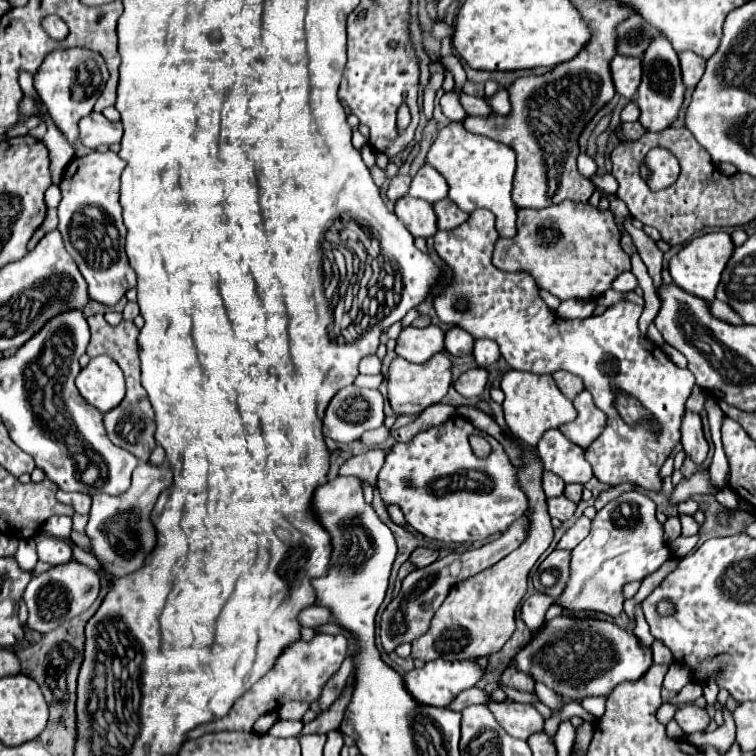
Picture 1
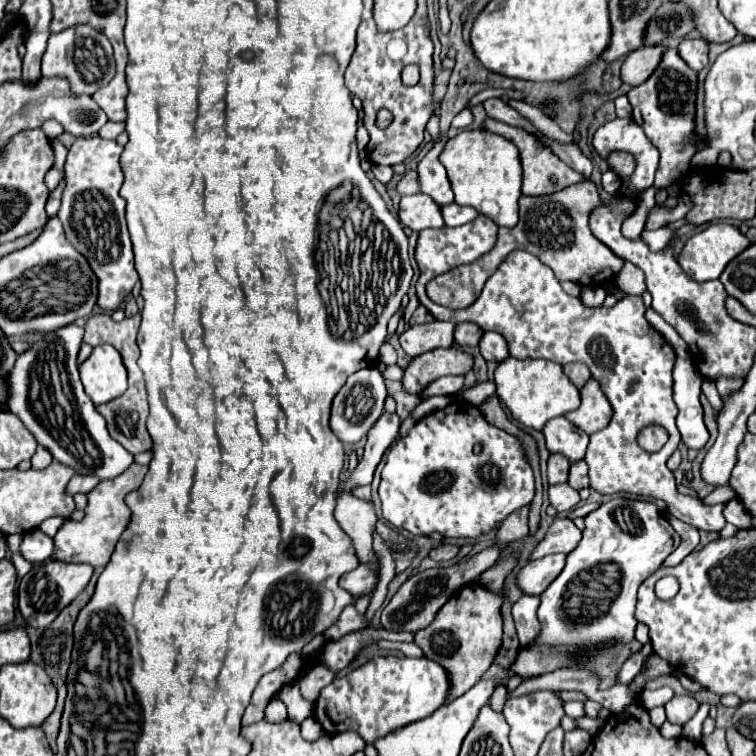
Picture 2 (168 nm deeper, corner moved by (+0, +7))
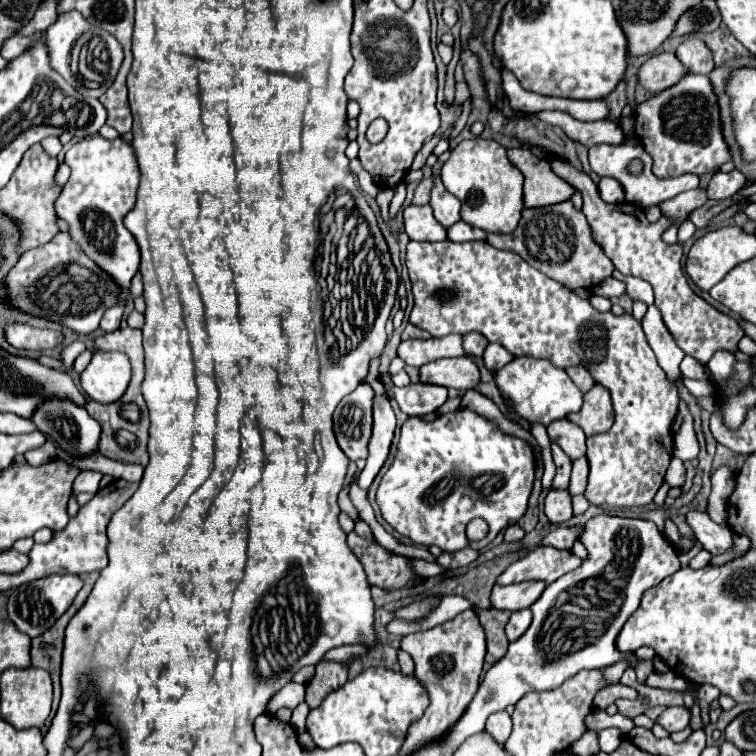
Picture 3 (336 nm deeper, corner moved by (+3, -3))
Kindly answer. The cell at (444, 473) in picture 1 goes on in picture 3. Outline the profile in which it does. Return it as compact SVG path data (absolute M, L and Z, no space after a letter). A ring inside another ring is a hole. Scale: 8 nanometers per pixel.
M459 408L455 412L437 416L431 422L423 422L421 418L409 418L403 424L395 460L377 488L377 504L387 524L391 524L401 536L409 538L419 546L435 544L443 552L457 552L463 548L481 550L499 534L499 530L519 522L519 518L527 512L533 476L535 458L527 442L503 434L493 422L485 420L483 416ZM473 518L483 518L489 524L487 536L479 542L471 542L465 534L465 528Z

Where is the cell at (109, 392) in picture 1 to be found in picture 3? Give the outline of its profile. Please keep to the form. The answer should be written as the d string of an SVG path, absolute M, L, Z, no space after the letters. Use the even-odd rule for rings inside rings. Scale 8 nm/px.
M95 352L89 366L81 372L81 388L101 404L119 400L131 380L131 366L123 352Z

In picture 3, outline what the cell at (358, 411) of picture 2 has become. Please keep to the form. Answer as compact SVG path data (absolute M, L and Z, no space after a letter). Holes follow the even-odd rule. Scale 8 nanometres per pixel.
M361 382L349 396L339 402L333 414L333 432L339 448L349 460L367 458L367 442L373 426L375 392L367 382Z

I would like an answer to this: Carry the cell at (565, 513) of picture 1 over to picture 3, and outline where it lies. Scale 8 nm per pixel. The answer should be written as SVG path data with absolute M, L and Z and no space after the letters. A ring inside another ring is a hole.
M549 490L545 496L545 516L551 520L551 524L567 522L573 516L571 496L567 490Z

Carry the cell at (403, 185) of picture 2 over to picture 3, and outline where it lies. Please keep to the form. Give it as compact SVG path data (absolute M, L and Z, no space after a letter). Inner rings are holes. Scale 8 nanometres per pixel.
M421 180L421 184L415 188L413 194L413 204L427 204L429 202L429 192L431 192L431 180Z

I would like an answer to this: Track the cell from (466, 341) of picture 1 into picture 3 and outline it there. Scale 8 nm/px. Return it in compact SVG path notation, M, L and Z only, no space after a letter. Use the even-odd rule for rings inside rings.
M471 332L471 334L463 336L463 350L465 350L467 356L479 358L483 354L483 350L485 350L487 344L489 344L487 338L483 334L479 334L479 332Z

